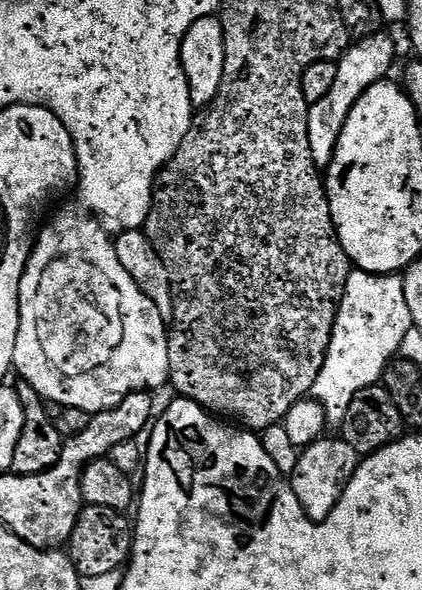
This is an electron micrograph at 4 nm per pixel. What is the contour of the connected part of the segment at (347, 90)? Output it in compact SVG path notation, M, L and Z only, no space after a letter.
M379 32L371 37L359 39L353 43L338 61L308 64L302 73L304 100L311 103L308 118L308 140L313 162L320 170L330 165L334 158L336 144L343 132L344 124L351 114L356 101L371 87L383 81L389 74L396 46L386 32Z

